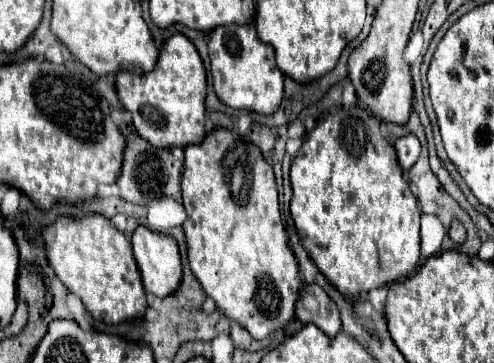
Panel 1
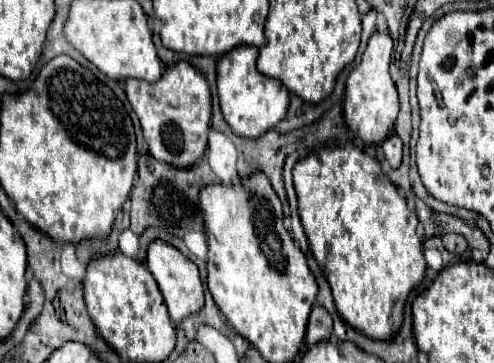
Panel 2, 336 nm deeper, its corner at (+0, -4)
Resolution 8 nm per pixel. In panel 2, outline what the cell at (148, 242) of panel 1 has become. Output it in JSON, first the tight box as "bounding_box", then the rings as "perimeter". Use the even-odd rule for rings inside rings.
{"bounding_box":[147,240,205,324],"perimeter":[[[155,240],[147,252],[147,268],[151,270],[155,282],[165,298],[165,304],[169,308],[169,316],[175,324],[179,324],[183,318],[187,318],[191,314],[197,314],[203,308],[205,298],[203,298],[203,284],[201,284],[199,270],[175,246],[171,246],[163,240]]]}

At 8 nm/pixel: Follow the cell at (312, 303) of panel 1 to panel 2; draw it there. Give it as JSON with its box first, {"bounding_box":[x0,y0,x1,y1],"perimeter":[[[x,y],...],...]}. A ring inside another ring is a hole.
{"bounding_box":[307,304,333,344],"perimeter":[[[315,304],[313,310],[311,310],[311,316],[309,316],[309,326],[307,326],[307,342],[309,344],[317,344],[321,340],[327,340],[329,334],[333,330],[333,322],[331,322],[331,316],[329,312]]]}

